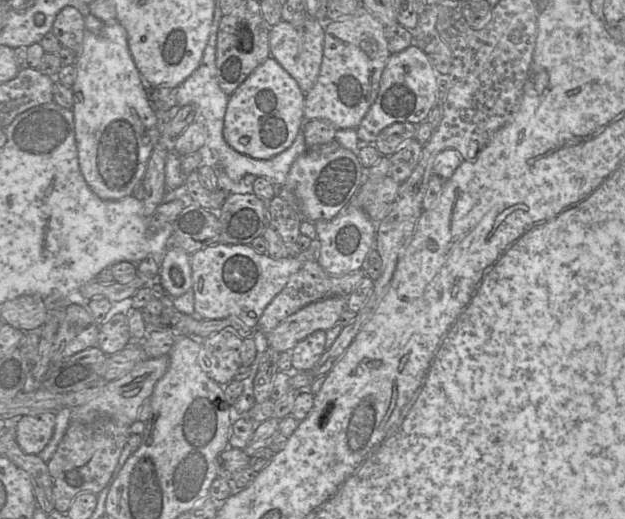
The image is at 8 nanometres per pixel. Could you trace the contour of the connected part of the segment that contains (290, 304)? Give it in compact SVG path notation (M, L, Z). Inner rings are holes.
M317 260L307 261L297 272L291 275L285 287L266 306L254 330L259 330L267 335L285 318L312 302L329 297L348 297L365 275L365 271L359 269L341 276L334 276L327 273Z

